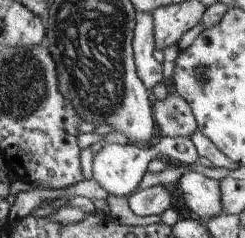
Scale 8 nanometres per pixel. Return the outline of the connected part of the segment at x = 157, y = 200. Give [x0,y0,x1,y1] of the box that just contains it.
[129,185,172,217]

